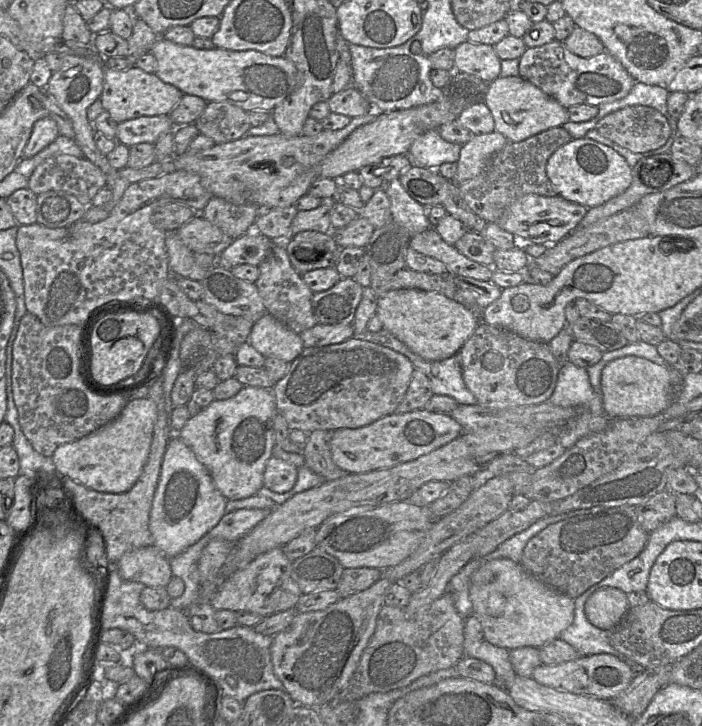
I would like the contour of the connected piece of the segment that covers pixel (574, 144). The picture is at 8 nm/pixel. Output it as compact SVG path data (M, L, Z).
M587 137L572 139L549 158L546 174L558 195L587 209L623 193L632 183L632 168L614 149Z

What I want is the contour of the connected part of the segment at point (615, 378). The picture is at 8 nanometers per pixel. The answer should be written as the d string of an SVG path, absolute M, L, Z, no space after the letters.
M642 357L617 358L602 370L601 397L604 413L610 419L659 415L673 402L672 369Z

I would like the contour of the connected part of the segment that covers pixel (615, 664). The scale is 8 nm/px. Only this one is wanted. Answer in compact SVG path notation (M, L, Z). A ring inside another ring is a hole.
M596 654L581 656L557 665L540 665L531 677L539 684L557 690L613 701L629 686L634 675L634 670L618 657L611 654Z

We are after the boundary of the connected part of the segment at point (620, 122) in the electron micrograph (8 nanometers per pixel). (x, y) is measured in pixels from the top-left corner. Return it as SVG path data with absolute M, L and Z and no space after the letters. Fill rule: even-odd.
M633 105L602 118L595 128L602 136L633 153L662 147L669 139L671 127L658 110Z

